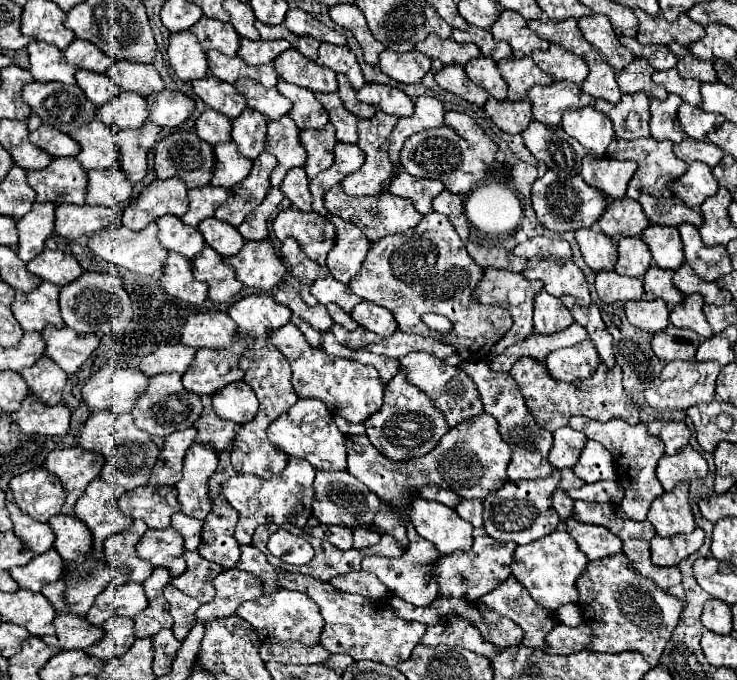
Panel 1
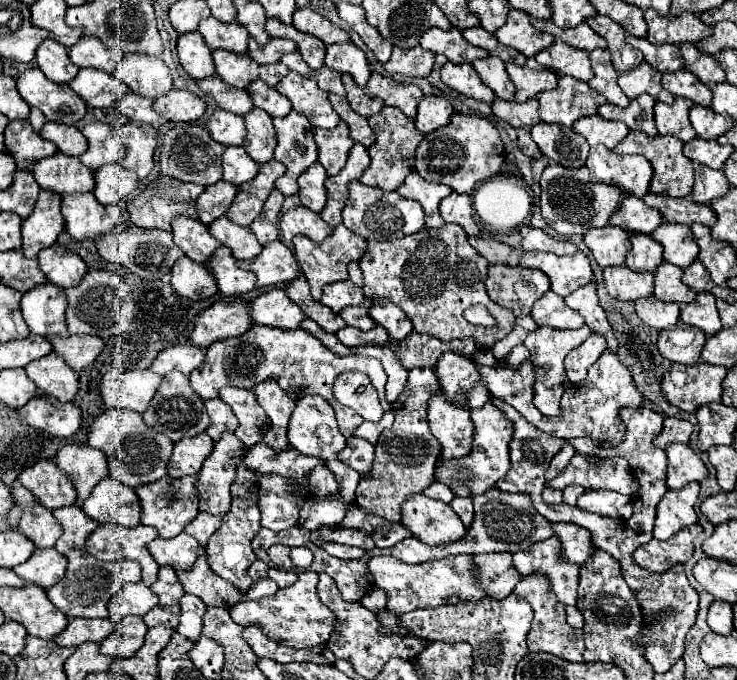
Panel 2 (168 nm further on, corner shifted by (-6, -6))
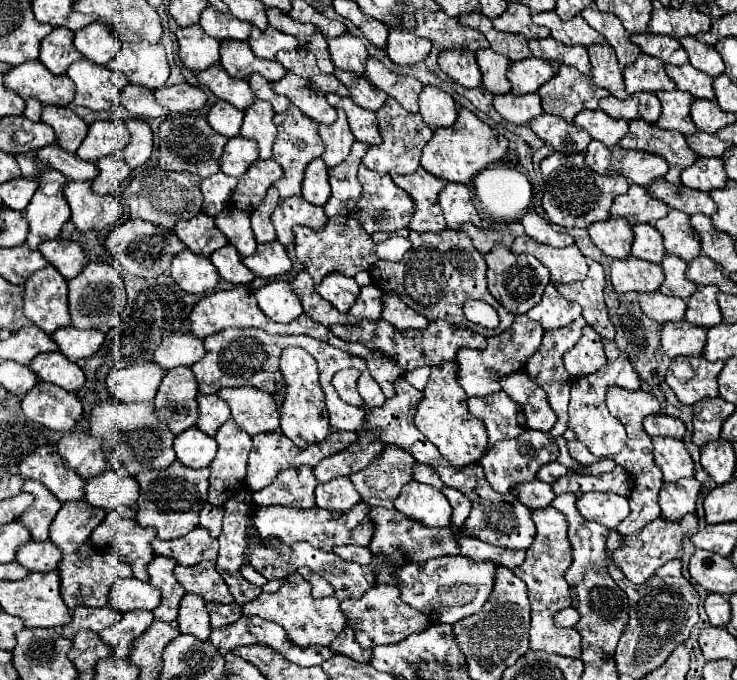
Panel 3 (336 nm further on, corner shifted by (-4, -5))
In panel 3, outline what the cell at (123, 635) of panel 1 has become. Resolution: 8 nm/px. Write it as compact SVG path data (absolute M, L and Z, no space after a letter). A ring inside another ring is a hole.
M132 610L122 614L118 622L104 628L100 638L112 648L112 652L120 658L128 658L134 646L134 640L152 624L154 614L150 610Z

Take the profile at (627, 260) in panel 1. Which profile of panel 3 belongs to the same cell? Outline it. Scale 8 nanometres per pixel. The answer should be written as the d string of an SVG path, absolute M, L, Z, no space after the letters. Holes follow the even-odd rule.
M636 224L634 226L632 254L636 254L636 258L646 258L648 262L656 262L656 264L662 262L666 250L662 244L662 236L654 228L654 224Z

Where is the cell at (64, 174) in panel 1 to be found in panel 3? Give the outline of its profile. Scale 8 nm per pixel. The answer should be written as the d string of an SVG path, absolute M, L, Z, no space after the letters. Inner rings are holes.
M50 144L50 146L40 148L36 152L36 156L42 158L44 162L48 162L54 170L62 172L68 180L94 180L98 174L96 166L92 162L86 162L72 152L66 152L58 144Z

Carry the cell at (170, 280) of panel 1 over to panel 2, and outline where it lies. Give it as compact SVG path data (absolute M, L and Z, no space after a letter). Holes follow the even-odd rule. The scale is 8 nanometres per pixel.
M180 257L174 263L170 283L178 295L192 299L192 301L210 299L212 295L218 293L218 285L214 277L210 275L210 271L204 265L194 263L188 257Z

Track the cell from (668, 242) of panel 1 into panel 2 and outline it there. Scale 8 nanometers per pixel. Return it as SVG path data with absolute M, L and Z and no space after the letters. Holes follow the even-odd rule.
M662 223L652 233L652 239L664 247L664 261L676 267L686 269L698 257L698 245L694 243L694 235L688 225Z

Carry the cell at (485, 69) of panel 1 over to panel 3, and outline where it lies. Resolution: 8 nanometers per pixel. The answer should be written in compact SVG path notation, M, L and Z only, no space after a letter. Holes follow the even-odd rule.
M486 48L486 50L478 50L476 60L482 70L482 86L488 92L492 92L492 94L510 92L510 82L506 78L510 60L504 54L498 54L492 48Z

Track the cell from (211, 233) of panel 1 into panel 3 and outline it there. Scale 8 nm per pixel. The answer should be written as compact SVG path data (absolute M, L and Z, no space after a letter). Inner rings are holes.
M226 206L216 218L216 226L226 234L228 242L236 246L240 256L252 256L256 250L254 232L250 228L250 210Z

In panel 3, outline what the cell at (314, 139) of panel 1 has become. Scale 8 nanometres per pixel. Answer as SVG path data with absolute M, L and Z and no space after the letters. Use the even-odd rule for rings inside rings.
M338 108L336 112L338 112L338 118L334 124L328 124L328 126L320 124L320 136L326 144L326 152L322 154L322 160L326 162L328 168L340 164L350 154L350 146L356 140L350 126L348 126L344 110Z

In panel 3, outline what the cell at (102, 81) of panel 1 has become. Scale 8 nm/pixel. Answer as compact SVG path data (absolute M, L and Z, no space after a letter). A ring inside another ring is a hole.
M86 58L72 62L66 70L68 78L76 84L72 104L90 110L106 110L120 100L120 90L128 84L122 72L108 66L98 66Z

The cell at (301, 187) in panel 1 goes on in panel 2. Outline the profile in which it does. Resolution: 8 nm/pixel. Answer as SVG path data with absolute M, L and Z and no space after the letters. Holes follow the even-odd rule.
M320 163L310 165L300 177L298 177L298 197L302 201L302 205L314 213L320 213L324 209L326 203L326 189L324 189L324 179L326 179L326 171Z

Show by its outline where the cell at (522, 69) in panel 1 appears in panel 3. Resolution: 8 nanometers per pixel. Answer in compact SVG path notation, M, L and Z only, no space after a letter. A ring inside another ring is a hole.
M524 58L518 62L512 62L508 68L508 80L512 82L512 94L522 96L536 92L544 82L548 82L558 72L556 60L544 60L544 58Z

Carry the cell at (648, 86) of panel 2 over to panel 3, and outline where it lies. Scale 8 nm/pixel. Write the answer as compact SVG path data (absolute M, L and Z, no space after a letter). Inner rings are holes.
M640 54L638 60L624 68L626 92L634 94L640 90L658 92L658 90L674 90L676 84L664 76L664 62L660 58Z

